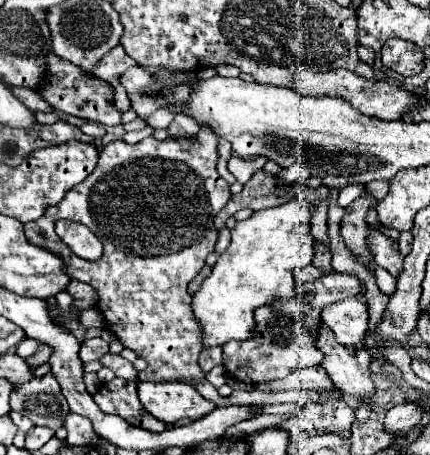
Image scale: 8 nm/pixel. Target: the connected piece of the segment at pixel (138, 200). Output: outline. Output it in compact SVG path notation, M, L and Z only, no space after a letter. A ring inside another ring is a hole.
M201 127L193 137L167 137L165 141L147 137L135 145L121 139L111 141L99 151L97 167L83 183L67 191L65 199L49 207L41 219L25 223L25 235L33 245L37 243L63 255L69 277L89 283L97 291L97 309L103 313L107 329L117 335L123 347L133 349L139 357L149 361L147 369L139 373L139 381L185 381L195 385L207 379L207 373L199 365L201 327L197 327L197 319L193 319L187 285L205 265L205 257L215 249L217 229L213 219L231 197L229 183L217 173L217 145L219 135L213 135L209 127ZM57 219L87 225L103 243L101 259L87 261L73 255L55 233L53 225Z

